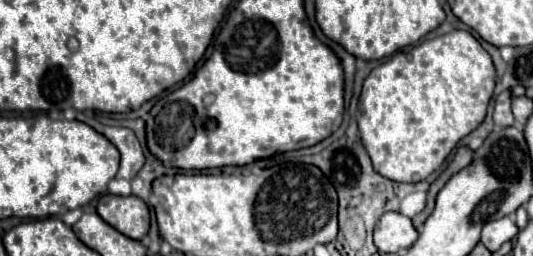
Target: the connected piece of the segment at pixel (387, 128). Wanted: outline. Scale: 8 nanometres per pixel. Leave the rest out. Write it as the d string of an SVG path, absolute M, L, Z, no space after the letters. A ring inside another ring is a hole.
M457 29L447 35L427 39L407 51L395 53L389 61L381 63L369 73L369 77L363 81L360 95L363 114L357 119L358 129L375 171L399 183L417 183L427 179L445 163L455 145L483 123L493 89L493 61L469 31Z

